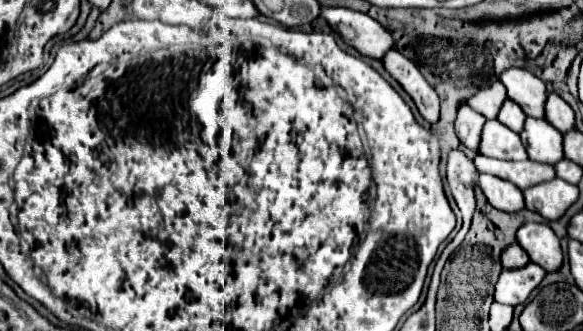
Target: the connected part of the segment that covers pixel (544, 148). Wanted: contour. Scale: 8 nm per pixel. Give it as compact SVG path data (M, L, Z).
M527 118L521 132L521 140L527 146L527 154L535 162L547 162L555 166L563 158L563 136L547 120Z

